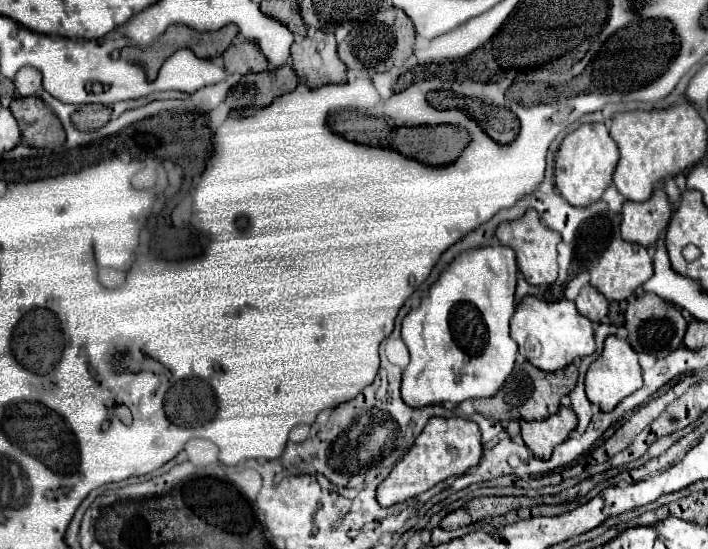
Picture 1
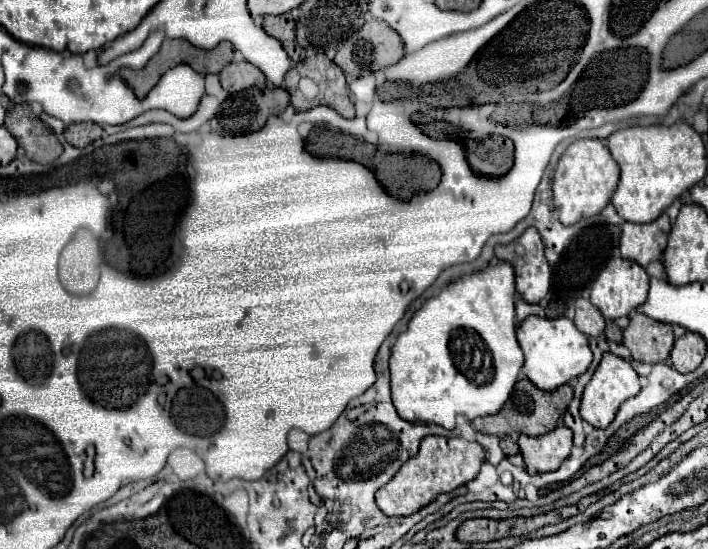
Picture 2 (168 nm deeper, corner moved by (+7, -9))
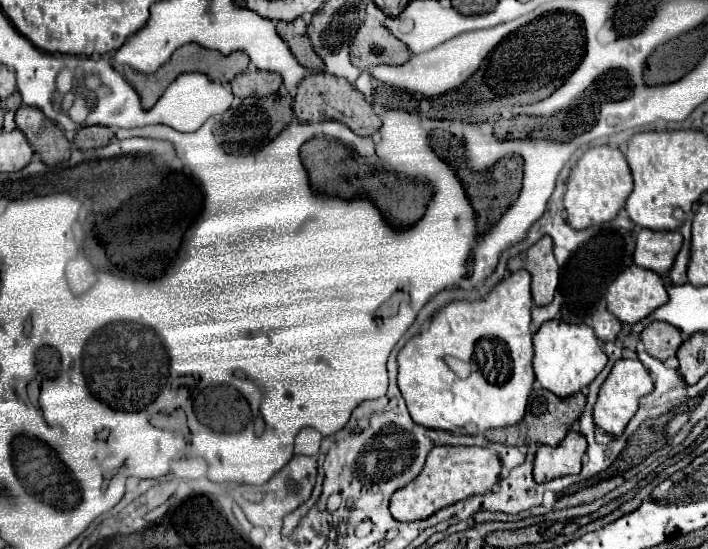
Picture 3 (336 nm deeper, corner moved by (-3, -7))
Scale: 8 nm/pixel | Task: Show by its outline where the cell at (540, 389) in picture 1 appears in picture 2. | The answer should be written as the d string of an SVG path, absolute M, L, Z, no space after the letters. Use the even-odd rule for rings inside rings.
M520 379L520 381L516 381L514 391L510 395L510 401L502 407L502 411L496 413L494 417L474 419L472 427L478 433L488 433L488 435L496 435L496 437L510 435L510 433L526 433L530 437L540 437L540 435L556 429L558 419L566 413L570 401L572 401L572 387L570 385L562 385L560 389L548 393L548 391L534 387L532 381Z

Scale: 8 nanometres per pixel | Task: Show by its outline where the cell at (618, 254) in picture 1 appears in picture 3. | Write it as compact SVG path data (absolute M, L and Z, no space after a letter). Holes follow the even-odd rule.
M636 263L626 267L606 291L608 311L626 323L636 323L668 301L662 277Z

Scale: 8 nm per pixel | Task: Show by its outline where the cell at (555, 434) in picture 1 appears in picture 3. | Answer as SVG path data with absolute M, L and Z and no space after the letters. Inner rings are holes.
M570 431L556 447L538 445L534 457L536 483L544 483L562 475L580 473L584 453L586 453L586 439L582 433L576 431Z

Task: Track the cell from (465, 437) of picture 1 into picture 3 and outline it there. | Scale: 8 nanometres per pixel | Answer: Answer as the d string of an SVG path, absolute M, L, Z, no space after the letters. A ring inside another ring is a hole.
M440 445L428 453L426 465L420 475L396 491L390 499L390 513L398 521L420 521L430 517L442 507L462 501L470 495L488 493L500 475L500 459L486 447L448 447Z

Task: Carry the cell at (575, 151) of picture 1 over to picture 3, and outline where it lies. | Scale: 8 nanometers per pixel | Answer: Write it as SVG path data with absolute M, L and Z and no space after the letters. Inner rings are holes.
M610 145L588 149L584 157L572 167L566 187L568 189L564 195L564 209L572 229L586 229L594 223L604 223L614 219L616 213L624 207L630 191L634 189L626 157L618 147Z

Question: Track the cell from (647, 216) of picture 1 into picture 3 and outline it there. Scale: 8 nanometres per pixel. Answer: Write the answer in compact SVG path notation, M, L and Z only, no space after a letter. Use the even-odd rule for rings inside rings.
M642 229L636 237L634 263L644 269L652 269L658 275L664 275L672 267L682 241L684 239L678 231Z

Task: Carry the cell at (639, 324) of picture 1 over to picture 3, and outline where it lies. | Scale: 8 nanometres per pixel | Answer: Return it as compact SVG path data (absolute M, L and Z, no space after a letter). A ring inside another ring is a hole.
M652 321L644 327L640 339L648 355L666 361L670 357L676 357L676 351L682 343L682 333L676 327L670 327L670 323Z

